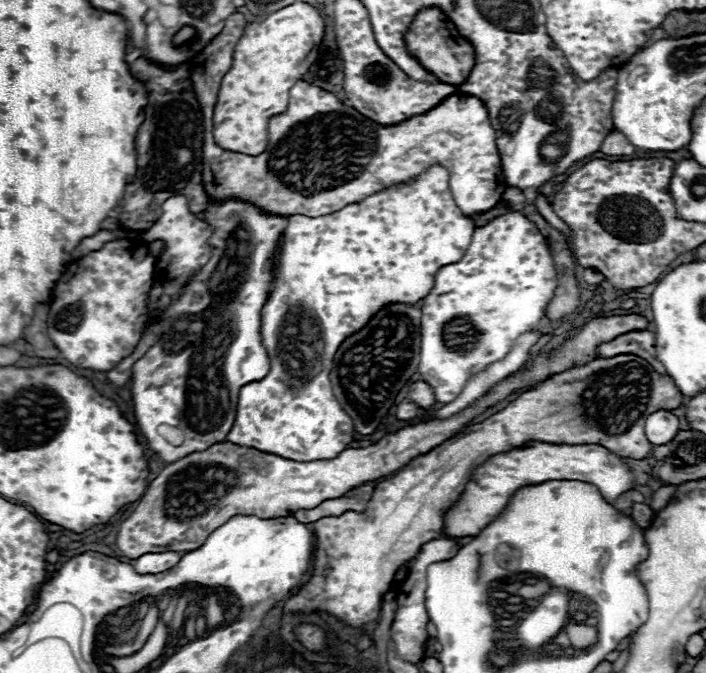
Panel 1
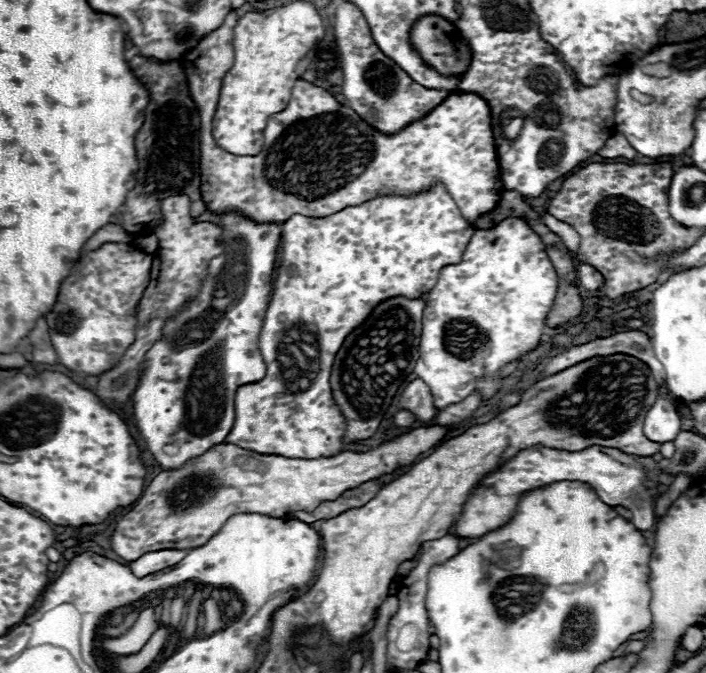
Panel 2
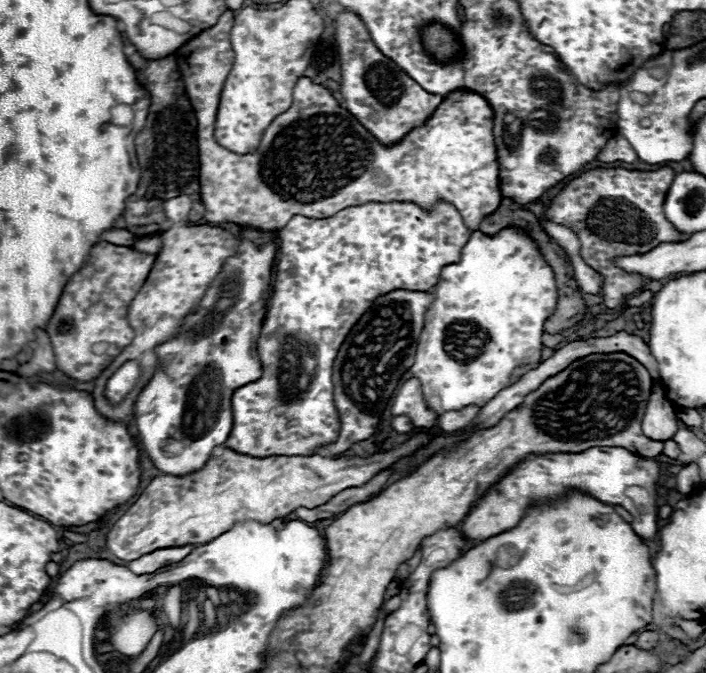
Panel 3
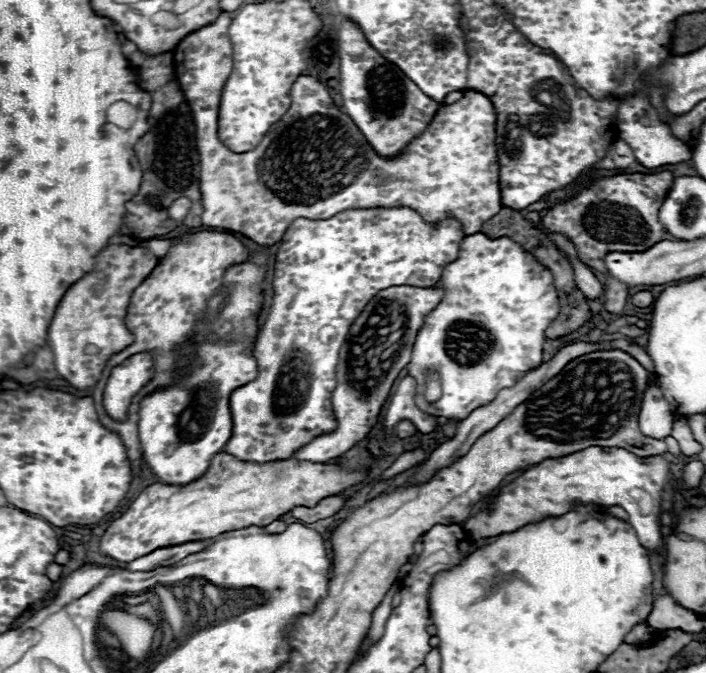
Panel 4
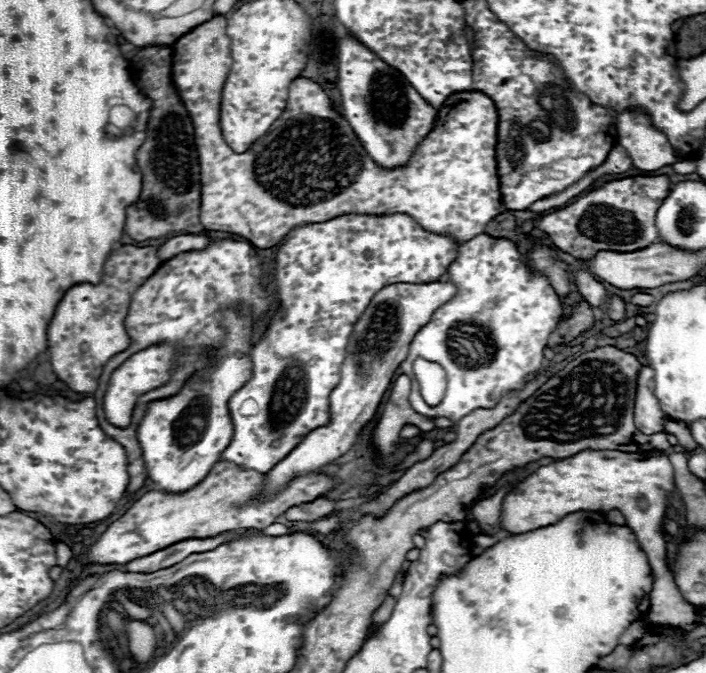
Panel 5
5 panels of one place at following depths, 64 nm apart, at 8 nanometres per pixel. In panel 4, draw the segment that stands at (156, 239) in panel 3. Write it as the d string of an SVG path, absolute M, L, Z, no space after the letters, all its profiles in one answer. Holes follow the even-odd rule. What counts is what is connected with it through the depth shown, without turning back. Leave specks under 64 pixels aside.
M150 240L148 244L140 244L140 246L146 246L148 250L152 250L152 254L154 254L154 256L164 258L164 256L168 254L168 250L170 250L172 242L170 242L170 240Z

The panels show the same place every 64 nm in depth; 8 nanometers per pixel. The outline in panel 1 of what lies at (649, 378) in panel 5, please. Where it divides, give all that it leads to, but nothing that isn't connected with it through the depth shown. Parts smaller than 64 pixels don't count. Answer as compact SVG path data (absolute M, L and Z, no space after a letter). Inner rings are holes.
M670 410L652 412L652 414L646 418L644 432L646 432L646 438L648 438L652 444L656 444L656 446L668 444L668 442L674 440L674 436L680 432L680 420L678 420L678 416L674 416Z

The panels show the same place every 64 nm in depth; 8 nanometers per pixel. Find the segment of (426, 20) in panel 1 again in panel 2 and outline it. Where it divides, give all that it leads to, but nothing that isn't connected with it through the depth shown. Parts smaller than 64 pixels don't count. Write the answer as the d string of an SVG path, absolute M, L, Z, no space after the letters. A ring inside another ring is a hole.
M422 16L412 28L412 44L418 50L418 54L424 58L424 62L436 68L444 76L454 76L454 74L460 76L470 64L470 48L462 40L462 34L452 22L440 16Z

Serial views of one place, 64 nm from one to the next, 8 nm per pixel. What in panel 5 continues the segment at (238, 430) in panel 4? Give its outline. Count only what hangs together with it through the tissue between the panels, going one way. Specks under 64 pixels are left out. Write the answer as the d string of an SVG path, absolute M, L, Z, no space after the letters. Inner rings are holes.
M346 214L322 224L310 224L290 230L276 254L276 290L280 306L266 334L250 352L252 378L228 402L230 418L234 424L234 436L226 452L222 452L222 458L238 464L240 468L264 474L272 466L276 466L276 462L286 458L308 432L328 424L328 398L340 382L340 366L346 356L346 344L354 324L358 322L358 316L362 316L366 304L370 304L374 294L384 286L396 282L424 284L444 276L458 254L456 244L448 240L450 238L446 236L426 232L406 214ZM246 400L254 400L258 404L258 414L240 414L240 408Z

